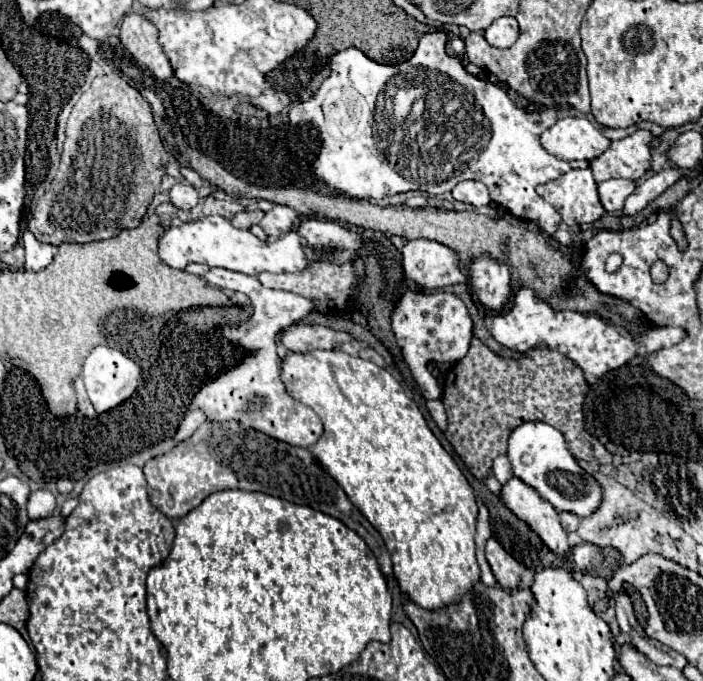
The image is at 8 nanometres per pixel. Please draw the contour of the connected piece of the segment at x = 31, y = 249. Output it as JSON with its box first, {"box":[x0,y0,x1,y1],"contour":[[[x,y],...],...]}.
{"box":[22,231,56,271],"contour":[[[24,231],[22,243],[24,243],[24,249],[26,249],[26,263],[24,263],[26,269],[30,269],[30,271],[42,271],[54,259],[56,247],[40,243],[30,231]]]}

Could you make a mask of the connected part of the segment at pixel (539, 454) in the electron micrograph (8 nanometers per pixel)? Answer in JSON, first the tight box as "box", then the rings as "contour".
{"box":[508,421,602,517],"contour":[[[528,421],[516,427],[508,439],[508,459],[514,475],[536,489],[536,493],[558,513],[568,511],[578,517],[588,517],[602,503],[602,487],[598,481],[578,465],[574,455],[566,449],[562,433],[548,423]]]}

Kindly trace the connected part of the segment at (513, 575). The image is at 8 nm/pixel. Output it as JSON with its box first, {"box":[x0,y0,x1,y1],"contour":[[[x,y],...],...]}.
{"box":[486,537,524,589],"contour":[[[490,537],[486,543],[486,559],[502,589],[516,589],[520,585],[524,565],[520,565],[512,555],[508,555],[494,537]]]}

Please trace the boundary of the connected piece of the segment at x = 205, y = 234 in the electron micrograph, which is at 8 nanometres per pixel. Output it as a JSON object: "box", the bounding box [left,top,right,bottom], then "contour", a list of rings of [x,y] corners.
{"box":[158,217,310,277],"contour":[[[206,217],[204,221],[188,221],[180,227],[168,227],[160,237],[158,245],[160,259],[174,269],[184,269],[190,261],[222,267],[230,271],[238,271],[250,277],[260,275],[262,271],[270,273],[300,273],[304,271],[310,261],[302,249],[298,229],[294,227],[290,233],[276,241],[262,241],[246,229],[236,229],[224,217]]]}

